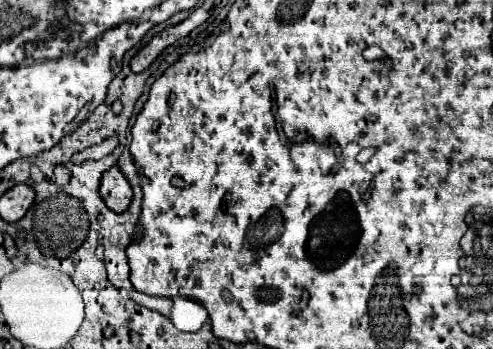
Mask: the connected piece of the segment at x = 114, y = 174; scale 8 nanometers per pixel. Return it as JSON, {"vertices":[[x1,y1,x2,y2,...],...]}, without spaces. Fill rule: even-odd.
{"vertices":[[112,167,102,175,98,191,104,203,116,213,124,213,132,201,132,189,118,167]]}

